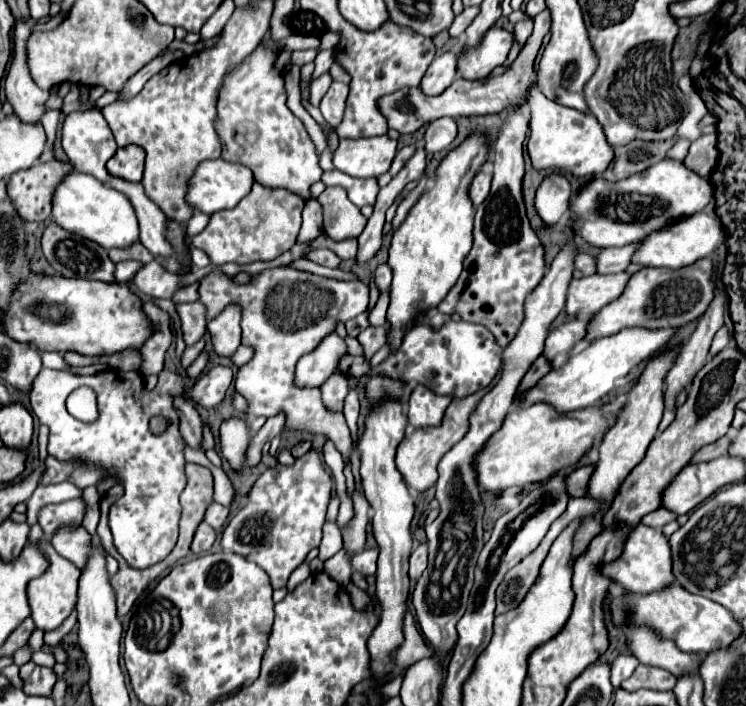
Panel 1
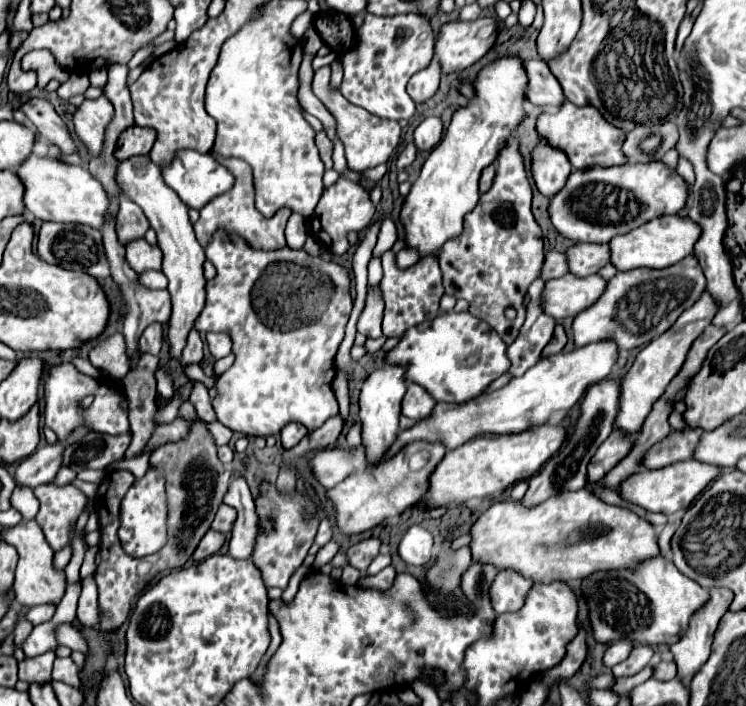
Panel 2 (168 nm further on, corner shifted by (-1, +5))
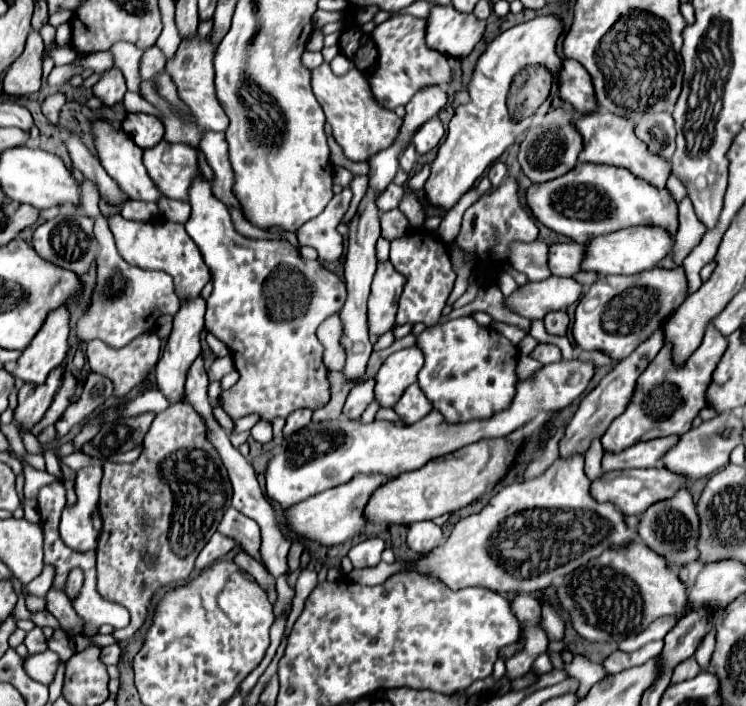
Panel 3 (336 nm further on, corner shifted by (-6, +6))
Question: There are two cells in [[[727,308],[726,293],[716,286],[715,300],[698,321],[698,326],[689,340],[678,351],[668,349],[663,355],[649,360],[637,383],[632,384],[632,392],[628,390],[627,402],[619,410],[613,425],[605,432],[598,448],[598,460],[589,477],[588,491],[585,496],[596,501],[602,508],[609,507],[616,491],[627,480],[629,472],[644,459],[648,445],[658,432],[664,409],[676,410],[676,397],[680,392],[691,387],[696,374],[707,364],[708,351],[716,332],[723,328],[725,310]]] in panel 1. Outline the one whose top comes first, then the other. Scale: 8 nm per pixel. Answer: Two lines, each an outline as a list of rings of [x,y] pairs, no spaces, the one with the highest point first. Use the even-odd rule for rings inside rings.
[[[716,286],[715,300],[711,302],[710,307],[704,312],[698,321],[698,326],[694,333],[692,333],[689,340],[682,346],[682,348],[676,351],[675,360],[673,360],[673,366],[669,368],[669,372],[665,373],[665,382],[663,385],[663,402],[665,408],[668,410],[676,410],[676,397],[680,392],[687,391],[691,387],[692,381],[694,381],[696,374],[699,370],[707,364],[708,351],[711,347],[712,341],[716,332],[723,328],[725,310],[727,308],[726,293],[721,291]]]
[[[671,348],[663,355],[655,356],[655,359],[648,361],[637,383],[632,384],[631,387],[634,387],[632,392],[630,390],[627,392],[628,401],[619,410],[610,429],[600,438],[602,442],[598,448],[598,460],[589,477],[585,496],[599,503],[602,508],[607,508],[612,503],[616,491],[624,480],[627,480],[629,472],[644,459],[648,445],[658,432],[658,424],[665,409],[662,399],[665,373],[668,373],[669,368],[673,366],[675,355],[676,351]]]

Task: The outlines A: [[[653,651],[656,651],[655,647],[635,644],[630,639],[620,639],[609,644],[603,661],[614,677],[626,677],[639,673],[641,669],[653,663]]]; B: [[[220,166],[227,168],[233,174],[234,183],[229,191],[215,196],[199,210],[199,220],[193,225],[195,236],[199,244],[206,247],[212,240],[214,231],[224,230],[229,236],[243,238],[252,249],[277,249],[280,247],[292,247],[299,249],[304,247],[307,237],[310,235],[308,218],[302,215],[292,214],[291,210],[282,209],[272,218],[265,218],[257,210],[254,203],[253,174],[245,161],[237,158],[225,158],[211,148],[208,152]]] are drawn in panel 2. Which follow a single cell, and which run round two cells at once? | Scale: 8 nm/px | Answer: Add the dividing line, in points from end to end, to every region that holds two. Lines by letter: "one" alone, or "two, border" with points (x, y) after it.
A: two, border (636, 644), (628, 655), (610, 668)
B: two, border (291, 213), (285, 223), (285, 242), (287, 245)

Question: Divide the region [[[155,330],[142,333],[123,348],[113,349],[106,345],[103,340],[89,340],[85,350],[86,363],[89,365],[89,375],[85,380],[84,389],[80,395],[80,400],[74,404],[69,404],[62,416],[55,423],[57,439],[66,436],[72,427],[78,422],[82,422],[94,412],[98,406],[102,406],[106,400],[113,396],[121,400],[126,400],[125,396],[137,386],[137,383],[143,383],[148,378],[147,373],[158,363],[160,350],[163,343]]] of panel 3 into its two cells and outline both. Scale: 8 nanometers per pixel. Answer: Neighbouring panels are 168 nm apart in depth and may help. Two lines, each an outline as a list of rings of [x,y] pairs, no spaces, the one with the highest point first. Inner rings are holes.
[[[155,330],[142,333],[133,341],[123,348],[113,349],[112,346],[106,345],[103,340],[89,340],[85,350],[86,363],[89,365],[90,372],[105,376],[114,383],[115,398],[126,400],[125,396],[137,386],[137,383],[143,383],[148,378],[147,373],[158,363],[160,350],[163,343]]]
[[[89,372],[80,400],[74,404],[70,403],[62,418],[55,423],[57,439],[66,436],[78,422],[88,418],[98,406],[102,406],[106,400],[110,400],[113,397],[113,393],[114,383],[110,379],[94,372]]]

